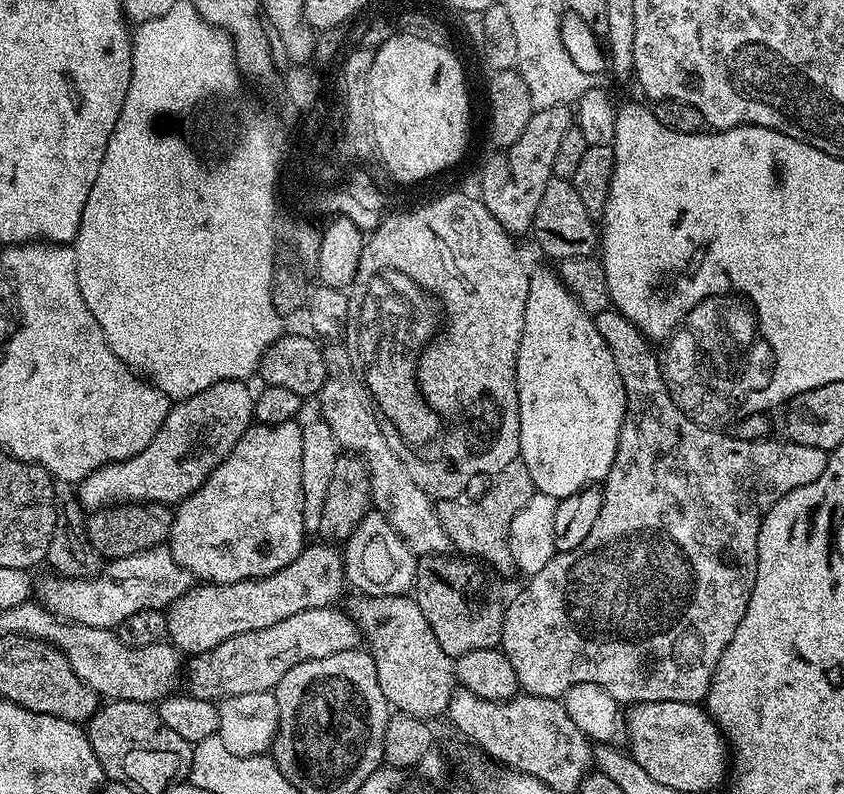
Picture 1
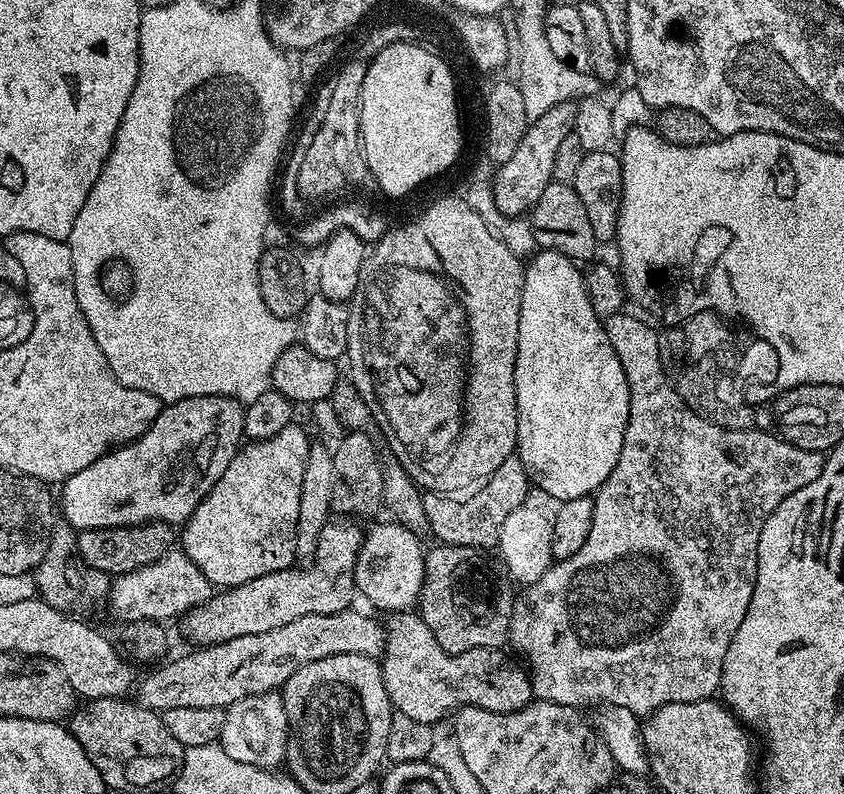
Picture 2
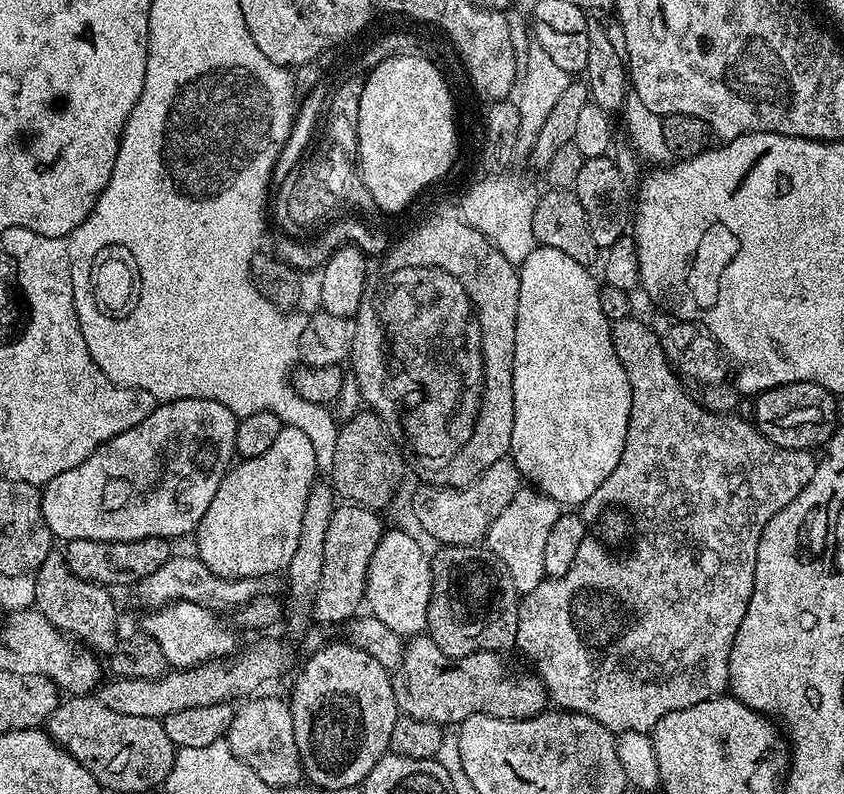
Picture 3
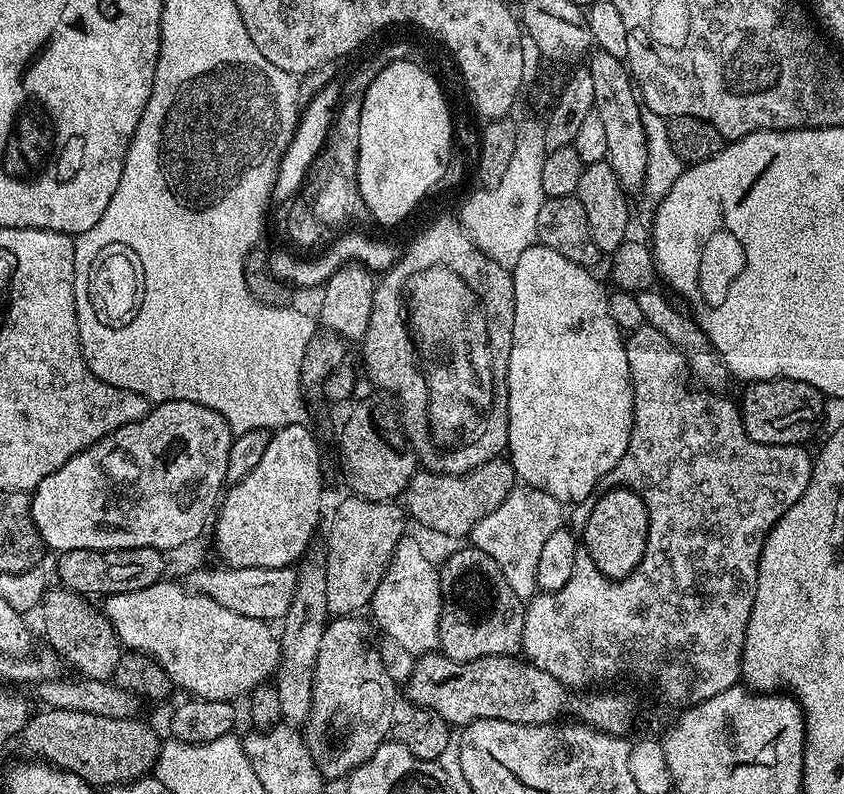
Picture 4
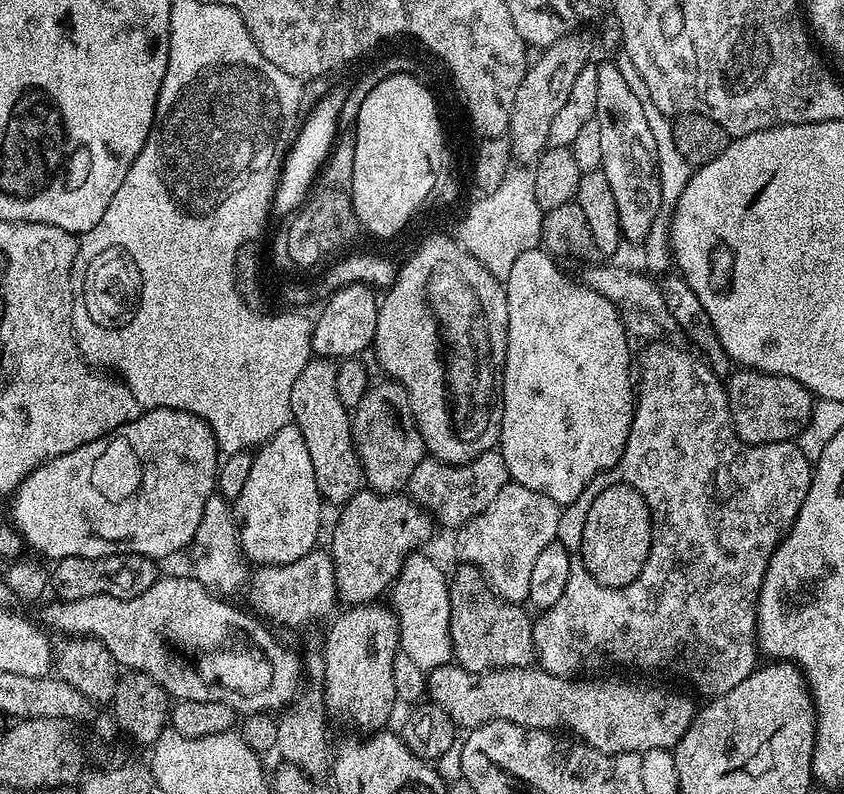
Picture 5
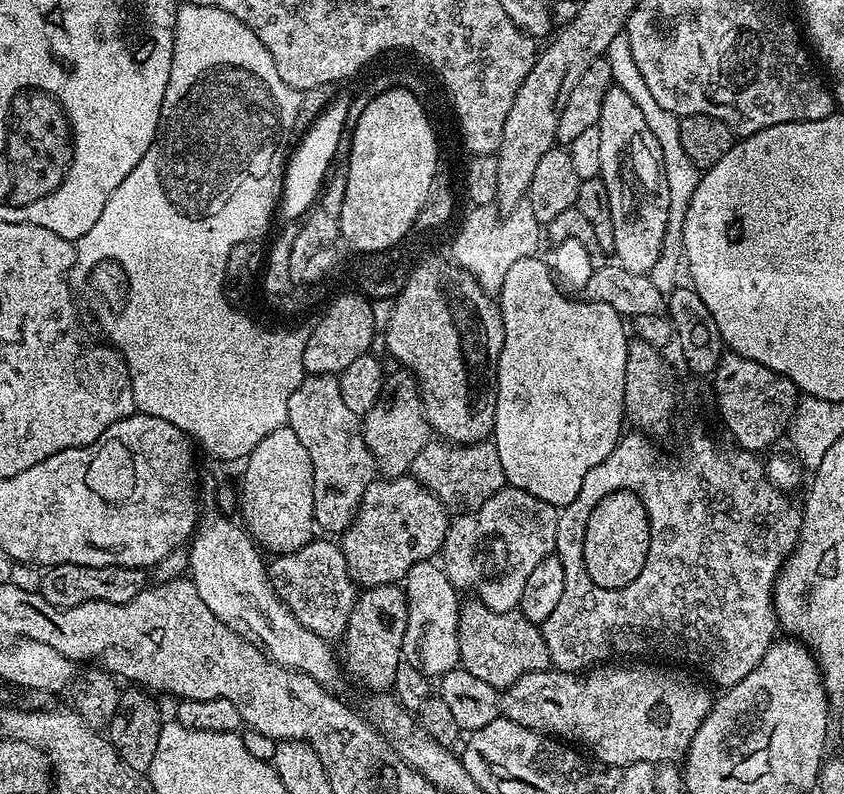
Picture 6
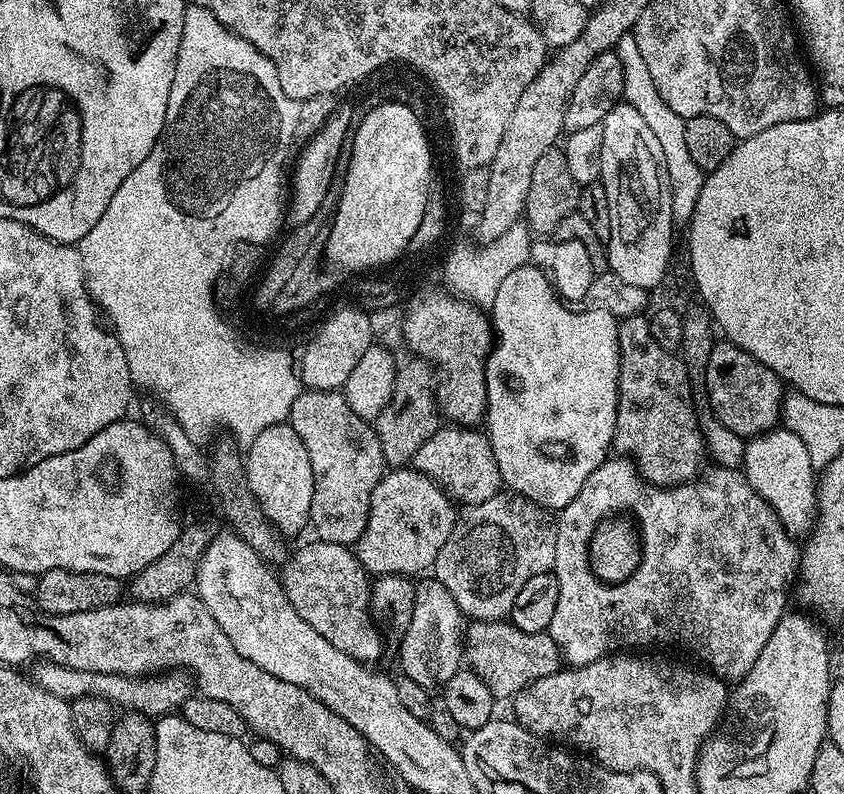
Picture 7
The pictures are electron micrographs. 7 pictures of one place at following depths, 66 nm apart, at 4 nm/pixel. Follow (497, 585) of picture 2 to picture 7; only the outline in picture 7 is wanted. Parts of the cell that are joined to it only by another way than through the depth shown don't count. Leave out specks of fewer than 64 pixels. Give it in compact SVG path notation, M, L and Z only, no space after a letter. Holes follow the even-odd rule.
M507 619L472 620L464 634L466 664L491 690L493 697L516 697L523 688L560 671L560 648L547 632L518 630Z

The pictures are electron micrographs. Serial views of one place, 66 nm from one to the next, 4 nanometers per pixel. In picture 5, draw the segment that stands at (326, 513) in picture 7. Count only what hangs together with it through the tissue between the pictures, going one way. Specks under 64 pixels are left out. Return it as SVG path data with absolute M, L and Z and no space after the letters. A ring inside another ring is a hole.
M313 358L294 378L294 390L290 390L291 423L302 430L306 438L306 450L310 450L310 462L314 462L314 478L318 478L318 490L325 501L342 506L365 483L364 471L352 441L352 417L350 409L342 406L336 385L337 361L331 358Z

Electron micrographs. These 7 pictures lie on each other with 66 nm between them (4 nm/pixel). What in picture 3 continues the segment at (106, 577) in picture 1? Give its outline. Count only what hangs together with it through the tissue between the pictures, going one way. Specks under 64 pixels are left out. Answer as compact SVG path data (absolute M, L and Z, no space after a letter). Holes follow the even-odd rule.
M174 554L166 562L166 566L161 566L160 569L154 570L154 574L138 581L134 591L137 598L145 604L145 609L159 610L167 608L169 604L185 600L200 604L203 608L215 609L216 604L225 604L226 607L232 608L231 610L239 610L242 605L249 604L261 591L261 581L257 577L227 580L214 574L214 570L210 570L210 566L206 566L199 555L191 555Z

